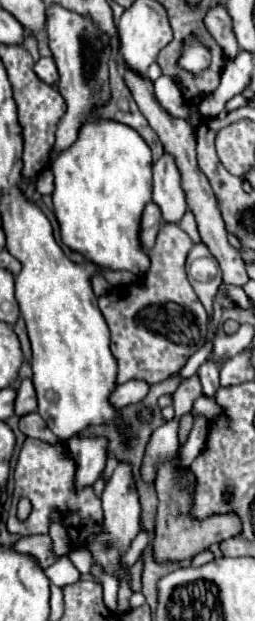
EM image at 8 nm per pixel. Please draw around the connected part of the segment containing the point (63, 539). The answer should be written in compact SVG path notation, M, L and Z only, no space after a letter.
M57 510L51 512L51 522L49 522L49 536L53 540L53 552L55 556L61 557L71 550L71 542L65 526L61 524L61 516Z

